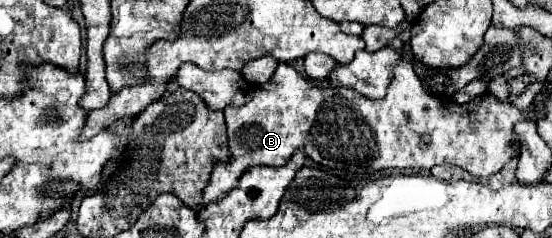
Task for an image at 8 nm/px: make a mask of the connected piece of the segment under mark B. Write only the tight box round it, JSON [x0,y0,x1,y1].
[197,27,525,213]

